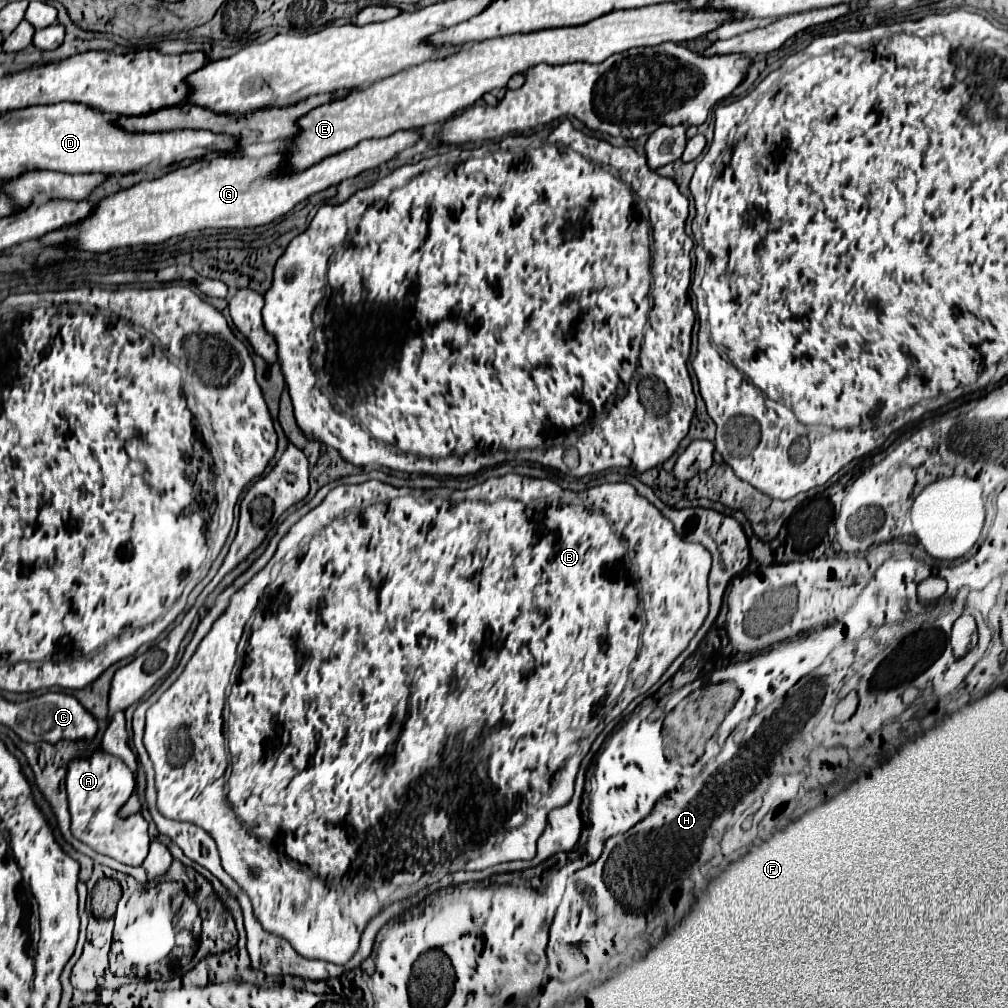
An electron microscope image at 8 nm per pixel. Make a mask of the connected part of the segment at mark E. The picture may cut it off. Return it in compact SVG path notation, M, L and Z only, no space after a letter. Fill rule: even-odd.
M656 4L636 10L614 10L610 14L604 14L592 22L586 22L582 26L568 26L568 28L550 28L550 30L538 30L530 32L528 36L514 34L506 38L492 38L484 42L476 42L470 46L464 46L460 52L450 54L440 60L428 60L414 68L408 68L400 72L398 76L380 80L368 88L354 90L350 96L344 96L342 100L330 100L330 104L322 104L314 110L310 110L302 120L298 120L298 136L294 136L294 144L286 148L284 152L290 152L290 160L286 160L286 168L290 172L300 172L302 168L310 168L310 164L318 164L318 160L324 160L326 156L338 154L342 150L348 150L356 146L358 142L366 138L386 138L392 136L398 130L420 130L428 124L436 124L442 120L448 120L456 112L472 106L478 98L482 98L490 90L506 88L508 80L514 74L526 72L530 66L536 64L568 64L568 62L602 62L608 56L616 52L626 52L636 46L656 46L662 42L684 42L694 40L700 34L706 34L714 30L718 24L730 22L732 16L726 12L714 12L714 10L698 10L684 4Z

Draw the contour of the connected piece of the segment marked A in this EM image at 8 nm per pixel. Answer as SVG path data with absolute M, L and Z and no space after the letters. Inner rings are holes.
M96 750L88 760L74 760L68 766L68 804L72 816L72 834L92 850L106 854L122 864L138 866L148 852L148 824L142 814L120 818L118 810L134 792L134 776L130 768L116 756Z

